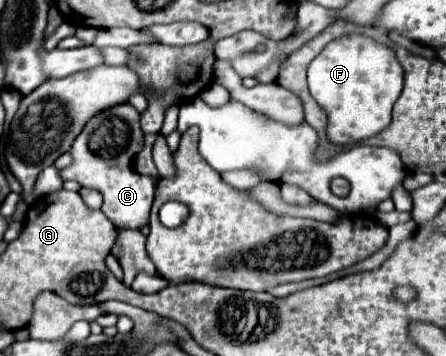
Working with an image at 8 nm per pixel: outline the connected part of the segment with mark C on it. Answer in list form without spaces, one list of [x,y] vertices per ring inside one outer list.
[[[130,103],[116,105],[88,121],[80,137],[76,137],[70,149],[74,161],[70,167],[62,169],[62,179],[74,179],[82,187],[100,191],[104,195],[102,213],[116,225],[116,229],[142,229],[148,225],[156,193],[156,179],[134,171],[134,157],[142,147],[144,133],[140,129],[140,113]]]

